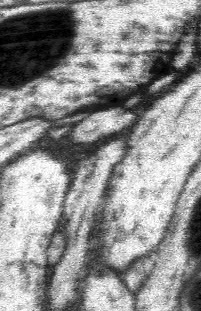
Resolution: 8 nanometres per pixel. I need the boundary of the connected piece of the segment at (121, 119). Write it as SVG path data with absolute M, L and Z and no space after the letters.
M121 105L103 108L74 124L68 140L88 146L115 132L128 131L137 120L132 109L124 109Z

